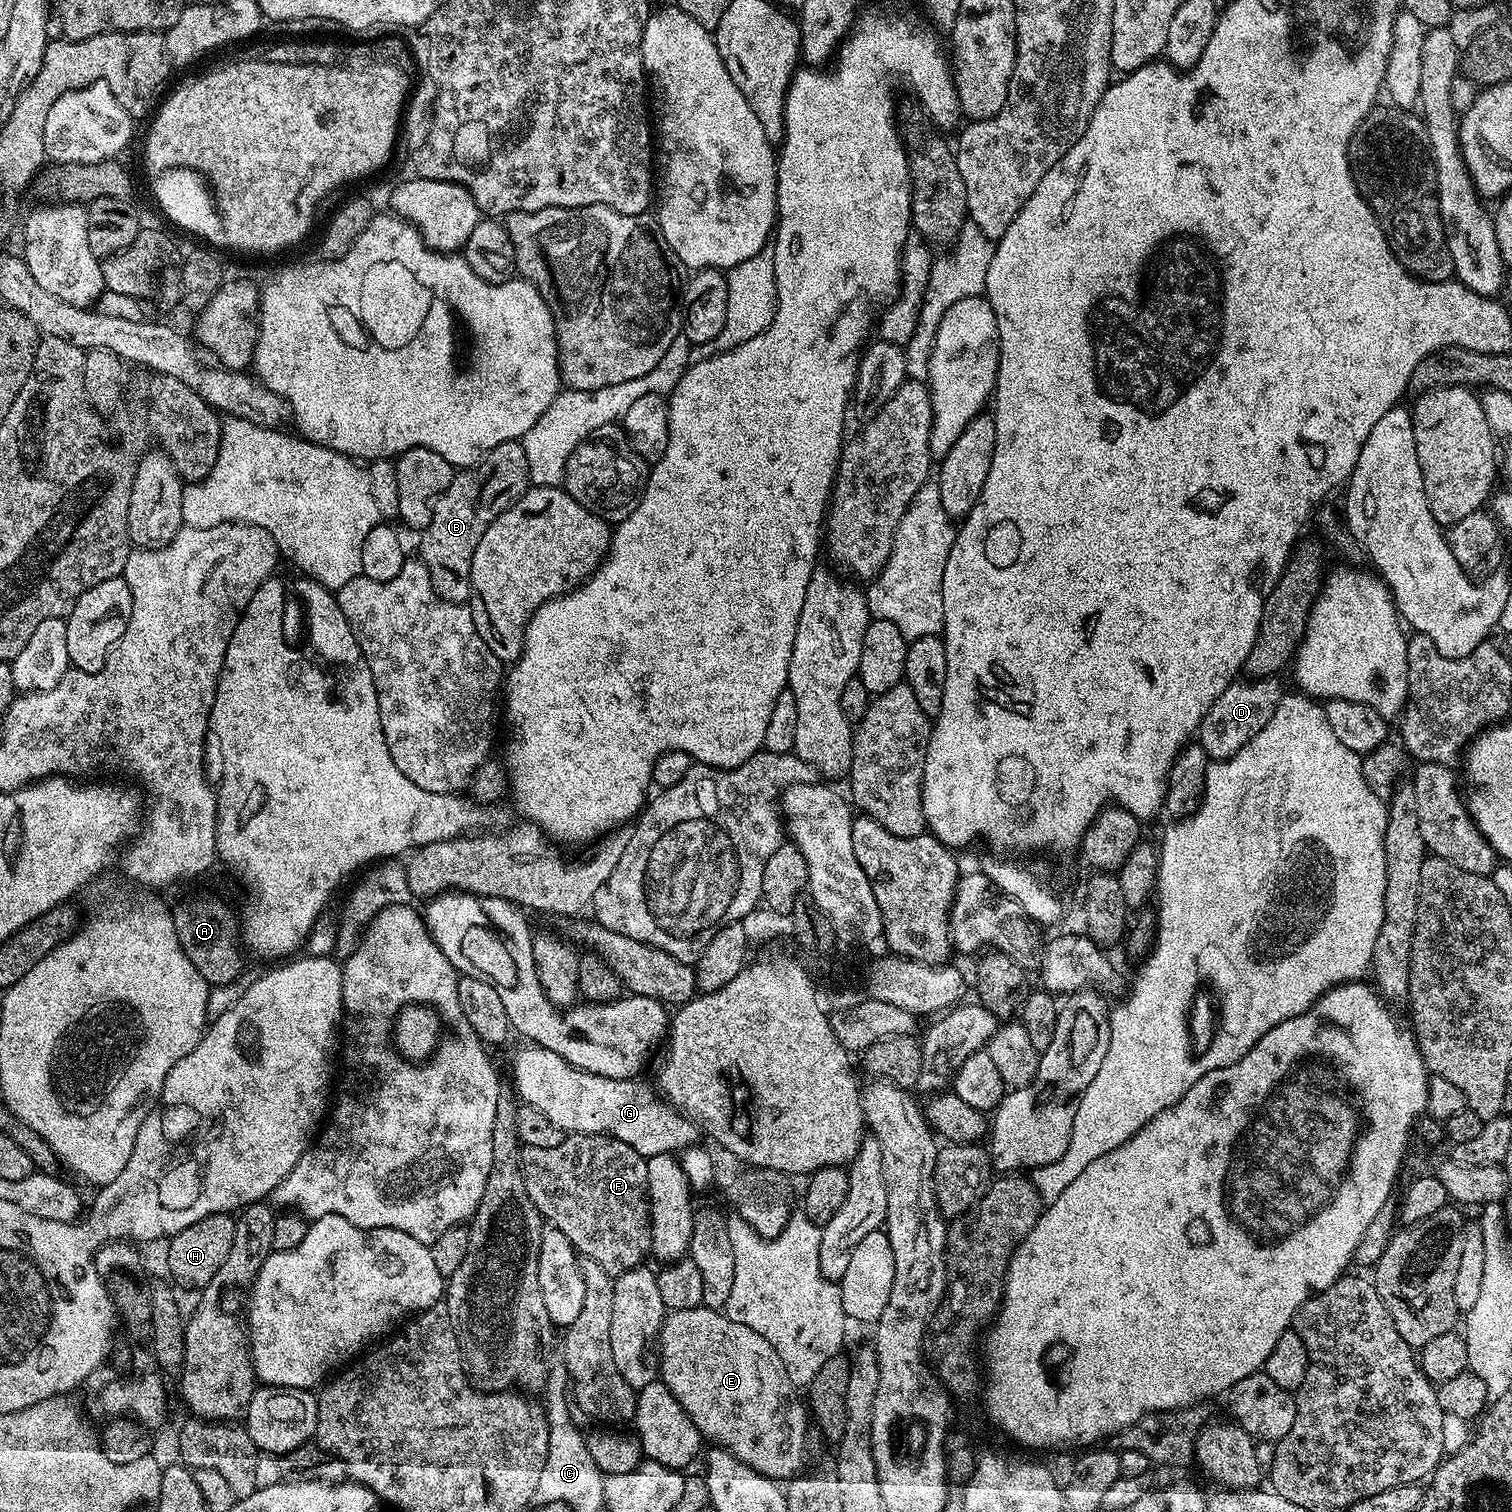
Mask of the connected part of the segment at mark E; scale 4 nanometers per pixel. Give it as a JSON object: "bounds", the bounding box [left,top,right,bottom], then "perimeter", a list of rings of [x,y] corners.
{"bounds":[658,1306,810,1482],"perimeter":[[[703,1306],[669,1313],[658,1340],[662,1346],[658,1368],[661,1383],[678,1398],[703,1439],[712,1440],[713,1445],[727,1449],[744,1464],[774,1481],[786,1482],[801,1473],[808,1452],[810,1416],[801,1401],[792,1403],[794,1385],[770,1342],[721,1311]]]}

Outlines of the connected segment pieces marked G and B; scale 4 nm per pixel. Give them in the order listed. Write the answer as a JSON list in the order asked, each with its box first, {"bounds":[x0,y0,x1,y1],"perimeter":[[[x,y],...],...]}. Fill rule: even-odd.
[{"bounds":[512,1046,698,1158],"perimeter":[[[524,1046],[512,1060],[512,1084],[520,1104],[529,1104],[546,1114],[554,1126],[566,1134],[602,1132],[634,1146],[646,1158],[676,1154],[697,1143],[698,1129],[687,1116],[680,1115],[667,1100],[652,1097],[648,1088],[636,1080],[611,1080],[570,1066],[554,1050],[539,1046]]]},{"bounds":[419,440,529,604],"perimeter":[[[507,440],[502,446],[494,446],[477,464],[453,475],[450,486],[432,507],[430,526],[419,533],[419,559],[430,570],[434,590],[446,602],[468,604],[471,601],[470,566],[474,562],[474,550],[478,550],[478,542],[486,534],[486,526],[529,487],[526,450],[522,450],[520,440]]]}]

